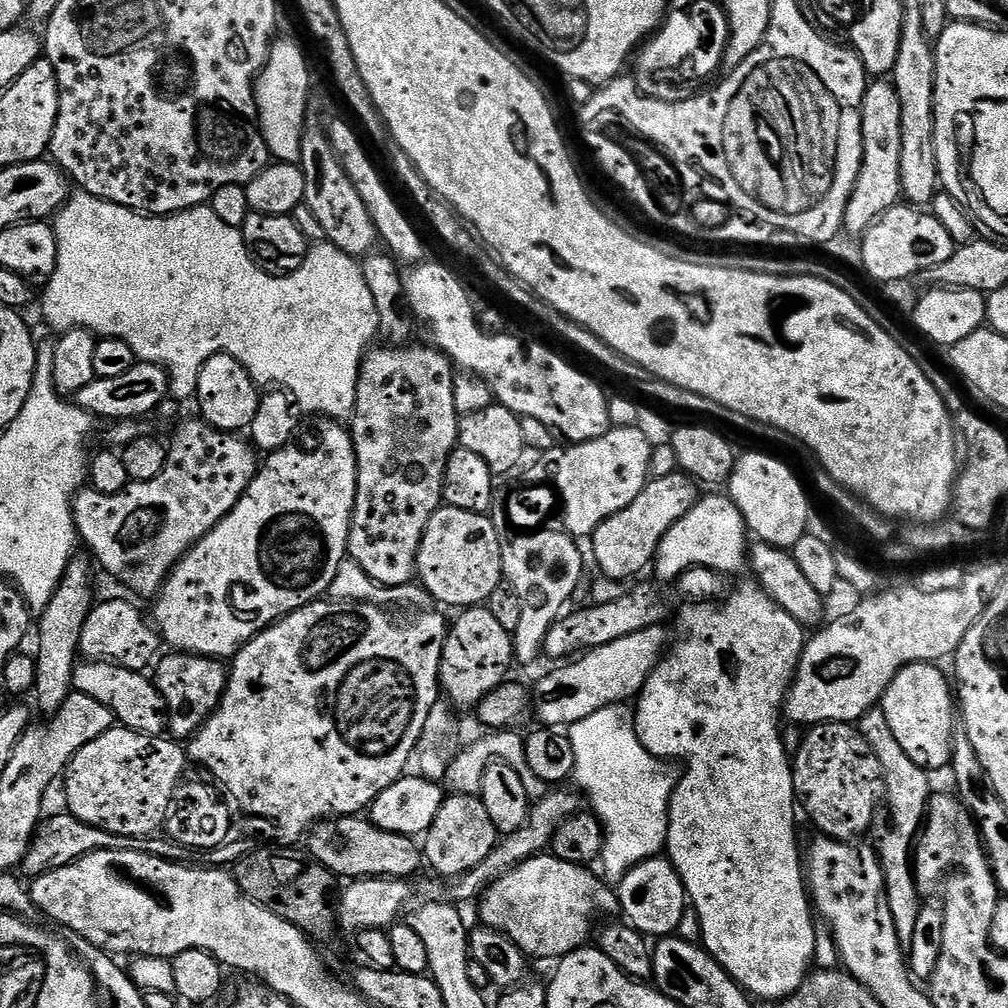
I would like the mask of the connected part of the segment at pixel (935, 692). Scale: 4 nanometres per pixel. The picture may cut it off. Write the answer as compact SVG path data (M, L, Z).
M932 662L907 664L896 675L894 682L890 682L882 701L886 722L890 722L894 738L898 738L902 750L906 750L906 754L910 754L910 758L914 758L914 762L925 770L947 769L952 759L954 692L949 677L947 680L936 668L939 667Z

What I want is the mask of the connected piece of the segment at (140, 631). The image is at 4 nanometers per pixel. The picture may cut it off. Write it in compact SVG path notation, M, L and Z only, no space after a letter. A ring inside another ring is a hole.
M128 600L99 601L90 610L86 626L82 626L79 655L84 660L110 660L135 672L151 669L161 655L162 641L153 621L144 616Z

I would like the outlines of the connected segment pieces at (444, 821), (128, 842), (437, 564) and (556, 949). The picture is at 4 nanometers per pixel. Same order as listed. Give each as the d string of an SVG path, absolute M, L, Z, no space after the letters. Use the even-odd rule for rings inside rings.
M449 795L438 810L438 818L429 826L422 837L422 851L427 867L437 872L437 877L451 878L466 874L471 868L477 868L498 843L498 833L486 806L479 795Z
M71 814L63 815L52 816L49 820L47 817L37 827L36 833L32 836L32 842L28 845L28 852L25 853L22 861L25 877L35 878L46 874L50 870L58 870L91 852L101 852L102 850L114 850L115 852L149 851L150 845L148 845L149 841L147 839L134 836L116 836L112 832L90 826L86 822L74 818Z
M441 506L428 519L416 555L416 576L423 591L455 610L483 605L504 580L501 539L502 533L494 530L491 515Z
M541 854L524 860L493 880L479 897L478 905L480 904L480 916L484 919L481 920L483 927L493 928L503 936L508 936L510 942L514 942L514 946L522 949L524 955L529 958L537 956L540 960L555 961L557 958L568 956L577 948L583 948L589 943L599 916L612 918L615 917L612 915L620 912L619 895L613 889L611 892L607 888L609 885L599 875L596 877L592 871L591 867L562 862L562 858L551 854Z

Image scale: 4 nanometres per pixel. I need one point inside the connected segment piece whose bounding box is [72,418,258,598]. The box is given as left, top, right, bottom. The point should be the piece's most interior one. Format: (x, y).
(139, 535)

